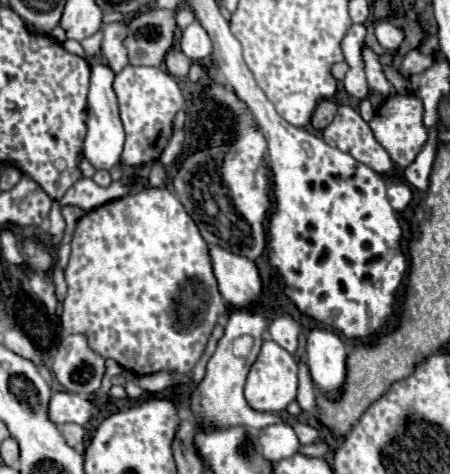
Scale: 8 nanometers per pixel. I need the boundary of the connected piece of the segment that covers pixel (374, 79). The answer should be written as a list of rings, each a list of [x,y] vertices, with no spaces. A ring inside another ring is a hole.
[[[364,47],[364,63],[366,63],[366,79],[368,87],[376,93],[382,93],[382,95],[392,95],[396,93],[396,89],[388,83],[388,79],[384,77],[384,71],[382,71],[382,65],[378,61],[378,55],[372,53],[368,47]]]

